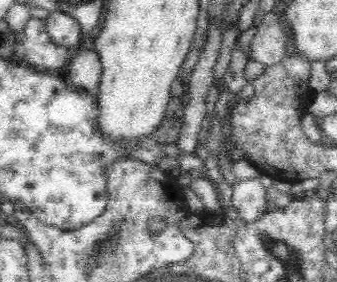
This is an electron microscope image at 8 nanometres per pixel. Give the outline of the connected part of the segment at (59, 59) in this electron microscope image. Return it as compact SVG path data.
M32 18L23 29L26 61L29 66L43 71L63 68L70 59L70 51L53 45L45 27L43 21Z

